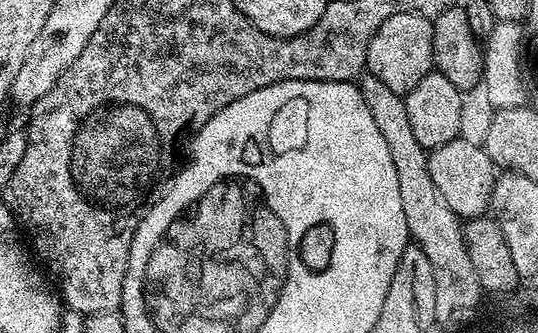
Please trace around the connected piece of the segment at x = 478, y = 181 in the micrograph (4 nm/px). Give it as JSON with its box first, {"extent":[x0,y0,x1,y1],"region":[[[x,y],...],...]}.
{"extent":[427,137,497,219],"region":[[[457,137],[449,140],[449,144],[441,144],[441,148],[430,151],[427,159],[433,184],[437,184],[441,196],[449,200],[449,208],[453,208],[453,212],[458,214],[460,219],[482,218],[490,211],[497,167],[487,150]]]}

